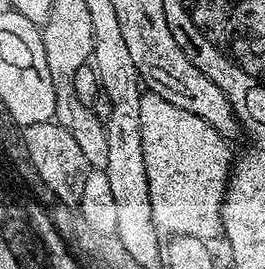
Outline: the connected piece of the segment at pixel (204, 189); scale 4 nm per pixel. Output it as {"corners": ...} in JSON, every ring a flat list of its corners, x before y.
{"corners":[[148,91,143,92,143,97,141,98,141,150,145,158,145,174,147,175,147,186,149,188,151,217,160,233,166,234,168,237,192,236,202,240,213,238,222,233,223,219,221,218,221,210,223,209,223,194,227,191,227,181,233,167,233,152,231,156,231,152,227,148,230,148,228,141,219,136,217,130,213,130,213,126,209,126,209,122,197,118,197,114,191,114,189,110,181,110,181,106,173,106,173,102,165,102,165,98,161,98,157,94]]}

